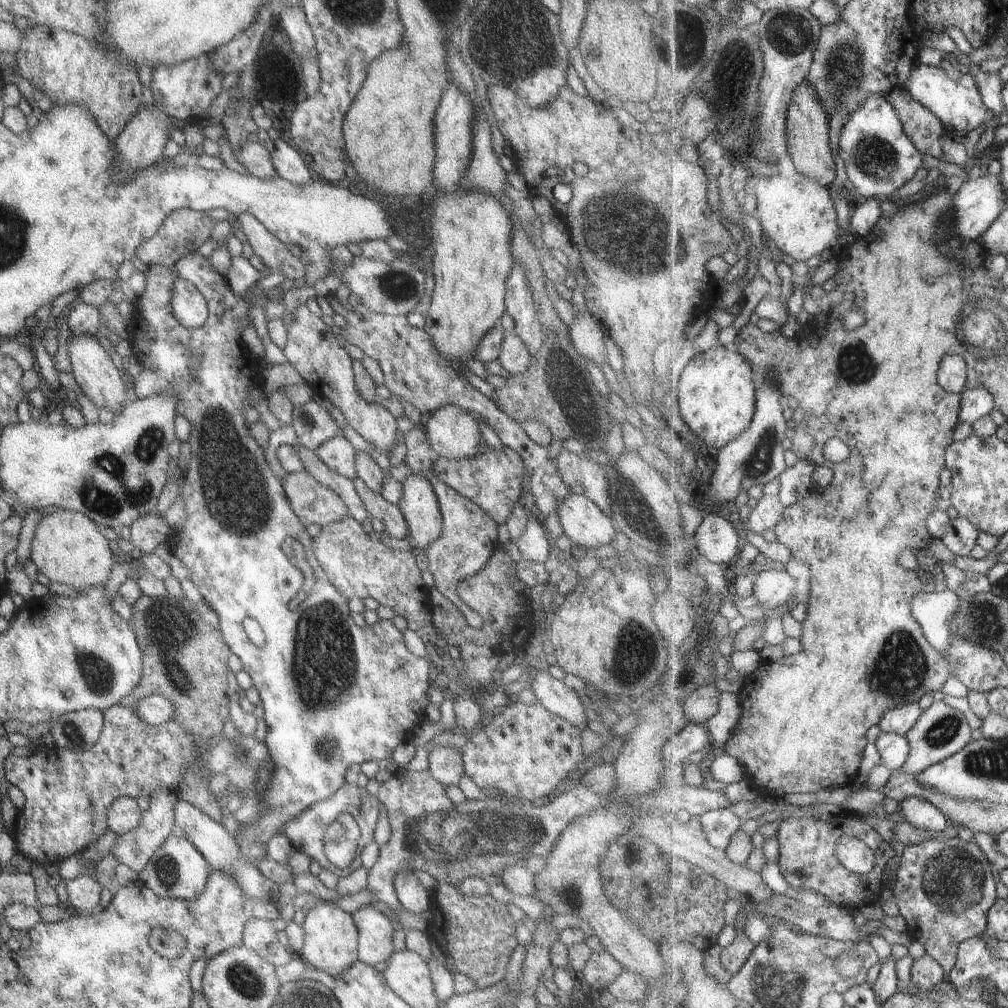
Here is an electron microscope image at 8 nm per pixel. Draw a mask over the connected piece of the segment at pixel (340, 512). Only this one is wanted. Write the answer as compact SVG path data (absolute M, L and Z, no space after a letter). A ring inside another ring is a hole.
M303 469L286 474L280 481L288 505L304 527L310 524L323 527L348 516L341 499Z

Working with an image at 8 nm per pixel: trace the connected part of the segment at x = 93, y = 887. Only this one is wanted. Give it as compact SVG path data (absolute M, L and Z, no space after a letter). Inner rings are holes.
M79 875L66 880L67 898L64 905L73 906L78 914L97 905L102 886L89 875Z

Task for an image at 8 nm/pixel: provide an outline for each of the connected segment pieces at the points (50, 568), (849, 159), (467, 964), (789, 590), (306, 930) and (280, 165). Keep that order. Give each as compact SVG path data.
M69 509L45 510L37 523L29 544L30 560L50 582L59 582L79 590L88 586L101 587L108 579L113 559L98 525L90 518Z
M878 94L869 95L865 106L843 126L838 142L849 184L866 199L893 194L925 166L925 156L909 138L896 107Z
M438 882L437 888L431 893L430 908L432 917L425 930L431 944L446 957L453 960L456 972L464 974L475 982L477 989L484 989L498 983L504 977L511 951L517 945L514 933L515 923L507 912L505 903L495 901L489 893L486 895L468 897L462 895L454 886Z
M763 569L756 573L750 595L754 596L755 604L758 603L764 611L769 611L789 602L794 589L794 582L787 571Z
M321 900L307 912L300 927L303 938L299 956L314 969L333 978L357 961L357 935L352 916L335 907L334 902Z
M281 136L274 140L267 139L263 146L269 153L270 161L278 177L293 184L303 184L310 179L309 170L297 154L298 152L287 145Z

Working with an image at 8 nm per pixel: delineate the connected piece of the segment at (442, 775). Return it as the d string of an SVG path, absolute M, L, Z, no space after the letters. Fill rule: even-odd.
M431 745L428 752L427 766L433 780L446 786L458 786L462 771L460 751L455 748Z

